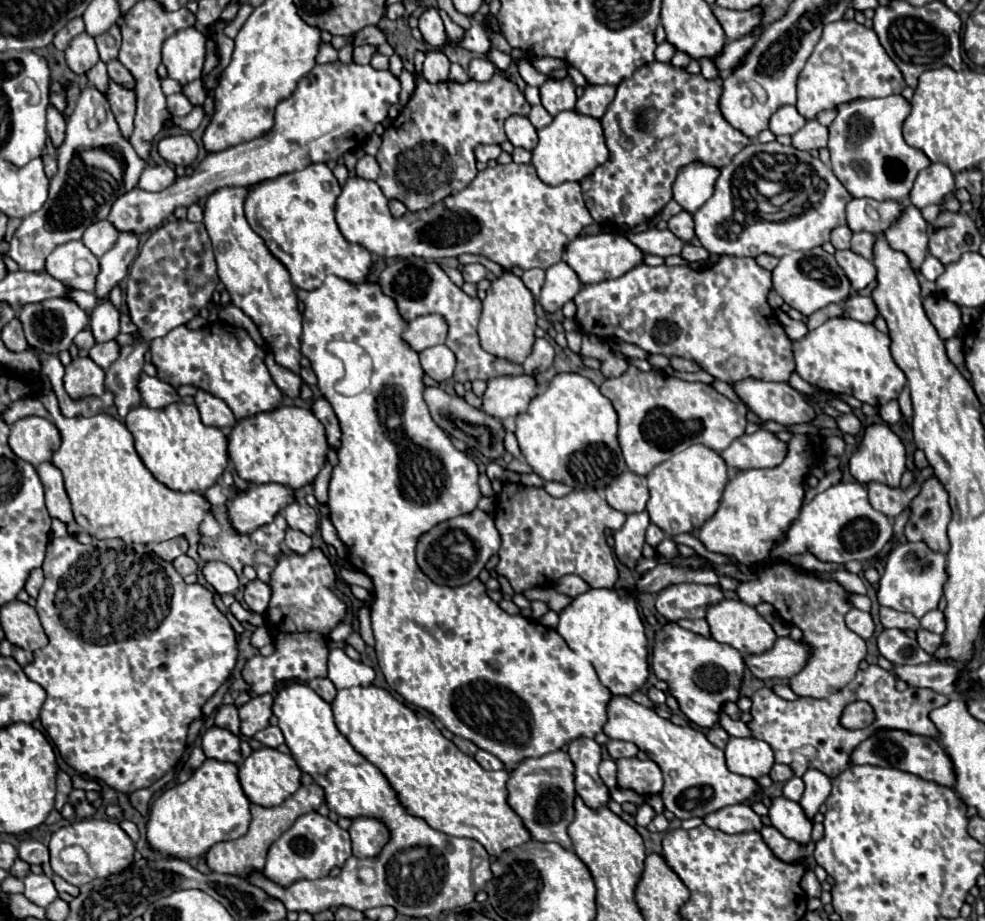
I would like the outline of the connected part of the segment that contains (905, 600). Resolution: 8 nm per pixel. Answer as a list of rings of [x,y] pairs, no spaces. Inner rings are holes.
[[[902,541],[888,555],[884,573],[878,587],[878,603],[896,611],[908,611],[914,617],[924,617],[928,611],[938,607],[938,601],[944,595],[944,583],[948,581],[946,573],[946,555],[932,551],[924,541]]]

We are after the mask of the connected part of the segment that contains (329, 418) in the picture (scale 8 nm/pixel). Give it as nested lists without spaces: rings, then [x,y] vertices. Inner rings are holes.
[[[324,397],[314,399],[314,403],[312,403],[312,413],[314,413],[316,419],[324,425],[328,443],[338,449],[338,445],[340,445],[340,427],[338,427],[338,419],[336,419],[330,403],[328,403]]]

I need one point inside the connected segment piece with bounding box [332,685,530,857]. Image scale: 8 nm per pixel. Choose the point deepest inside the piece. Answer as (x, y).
(433, 779)

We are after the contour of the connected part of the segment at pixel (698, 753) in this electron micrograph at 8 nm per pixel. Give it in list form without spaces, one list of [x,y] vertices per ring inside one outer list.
[[[614,697],[608,703],[608,723],[604,733],[610,739],[622,739],[638,745],[640,751],[648,755],[664,773],[664,789],[662,801],[668,811],[672,811],[678,819],[690,817],[706,817],[722,807],[754,801],[762,787],[752,777],[736,775],[728,769],[724,751],[714,747],[706,735],[690,725],[678,727],[668,719],[662,719],[656,711],[634,703],[630,697]]]

